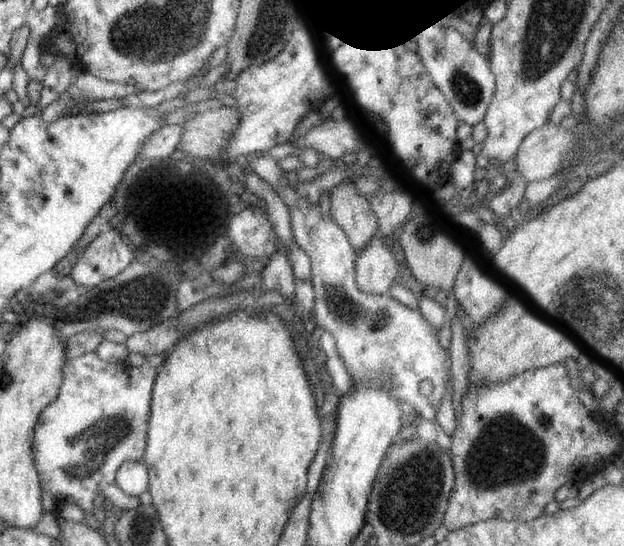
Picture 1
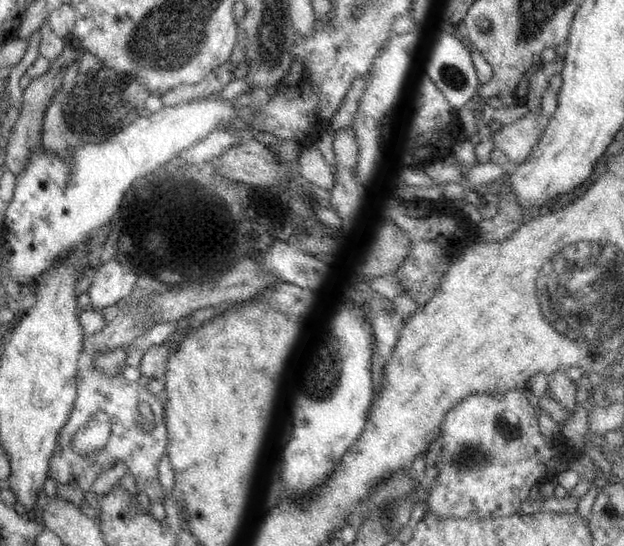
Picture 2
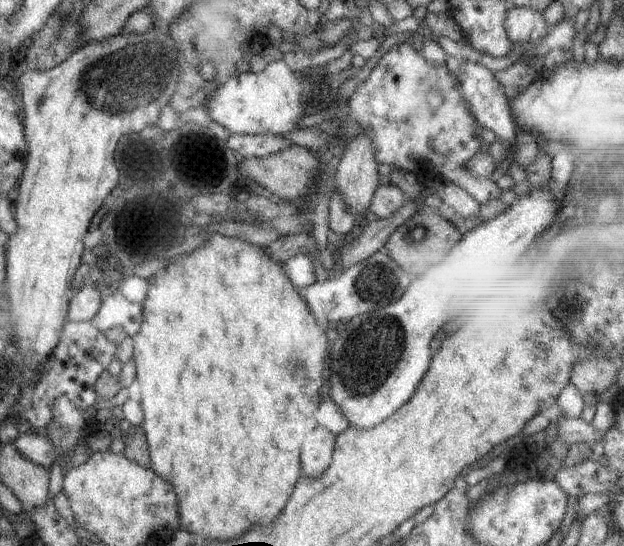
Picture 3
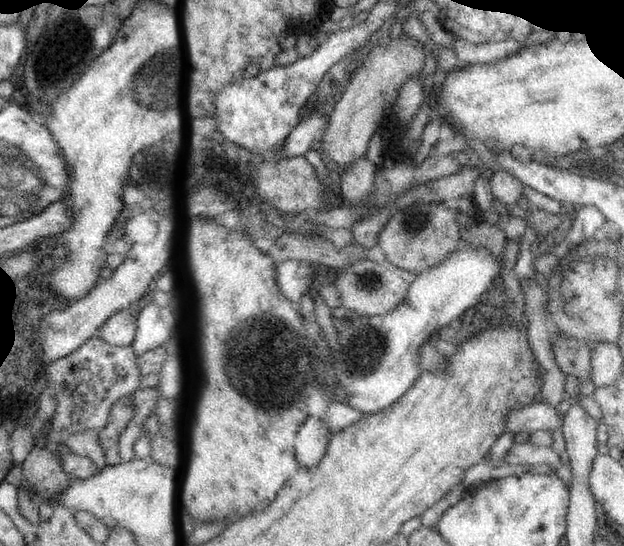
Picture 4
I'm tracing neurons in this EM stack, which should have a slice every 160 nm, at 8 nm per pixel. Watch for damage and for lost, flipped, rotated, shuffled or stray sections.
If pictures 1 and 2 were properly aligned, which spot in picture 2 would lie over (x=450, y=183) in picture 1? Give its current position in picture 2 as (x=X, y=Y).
(x=444, y=155)

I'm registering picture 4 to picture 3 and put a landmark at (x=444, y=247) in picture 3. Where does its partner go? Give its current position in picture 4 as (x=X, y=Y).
(x=435, y=247)

